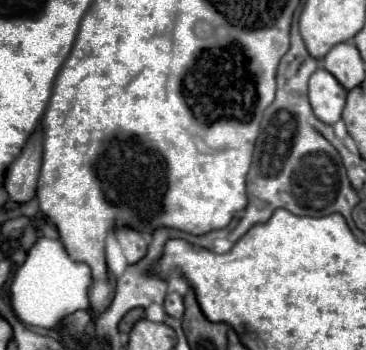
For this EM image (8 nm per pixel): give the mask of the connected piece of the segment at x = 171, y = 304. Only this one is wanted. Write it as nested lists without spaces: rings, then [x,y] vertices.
[[[169,293],[165,297],[165,313],[175,317],[175,319],[181,319],[183,317],[183,297],[179,293]]]

